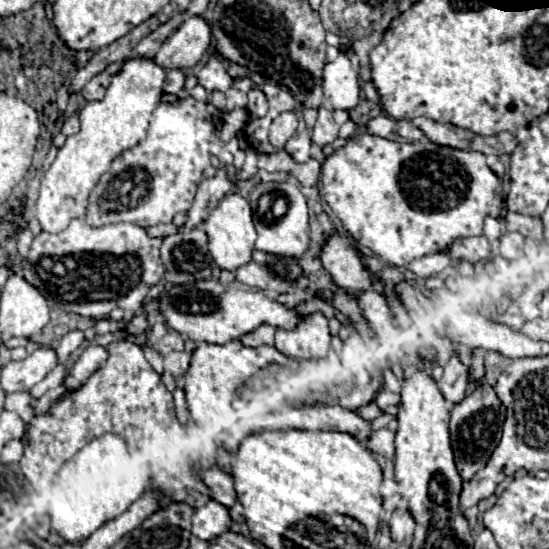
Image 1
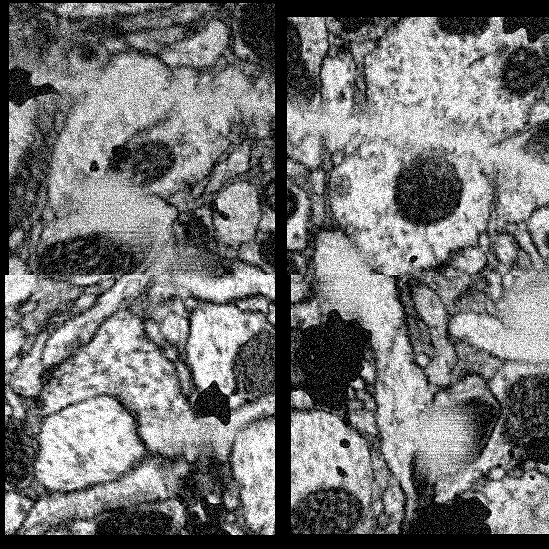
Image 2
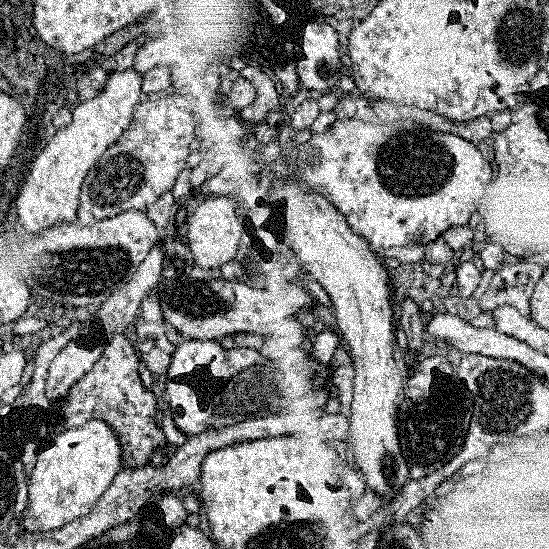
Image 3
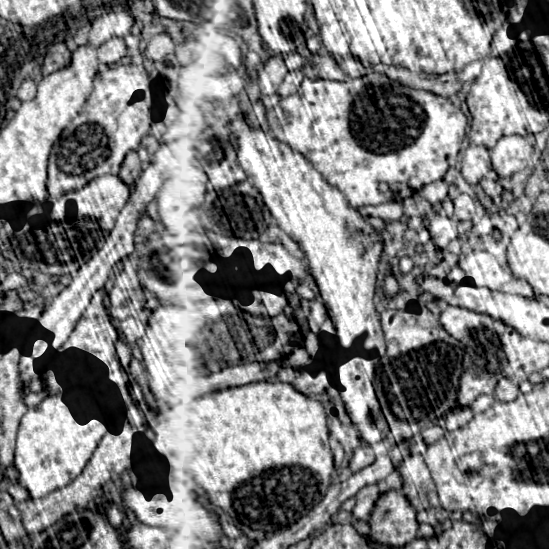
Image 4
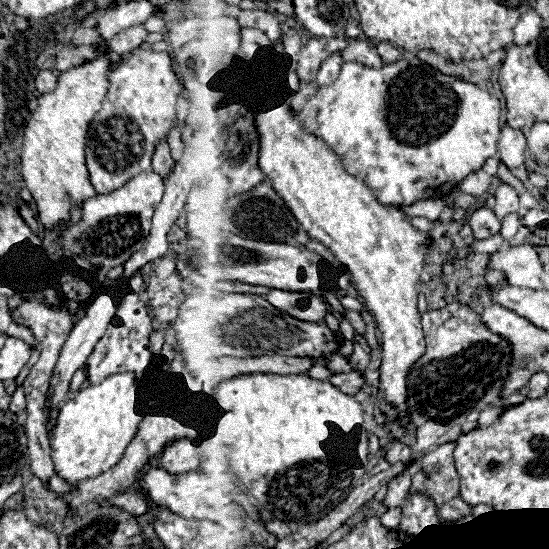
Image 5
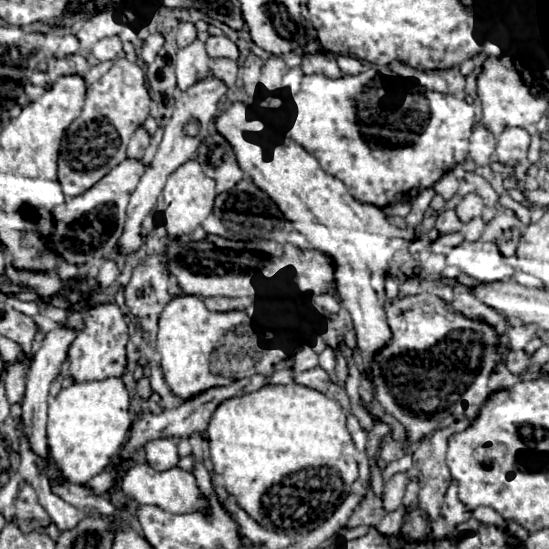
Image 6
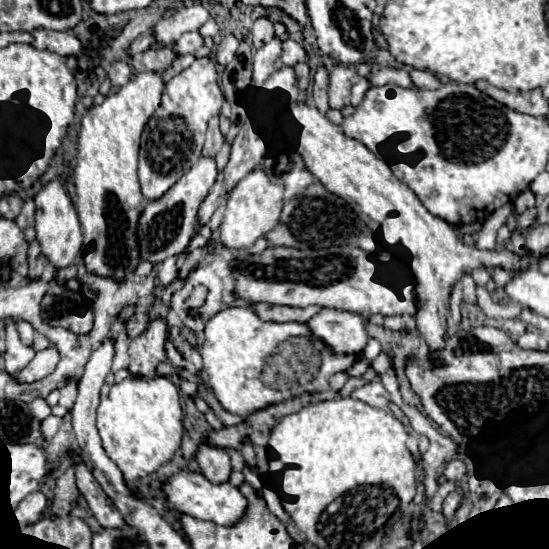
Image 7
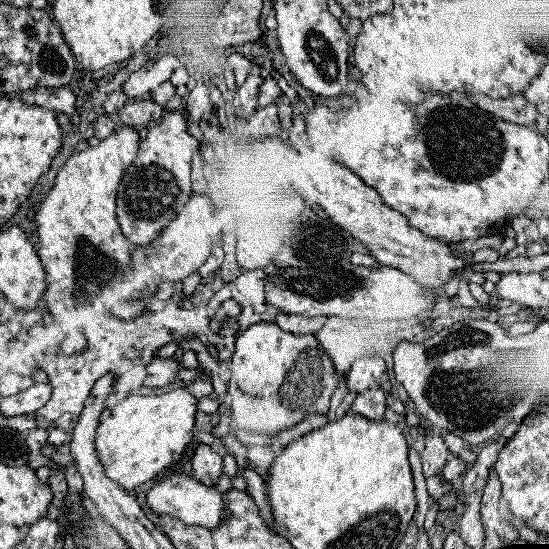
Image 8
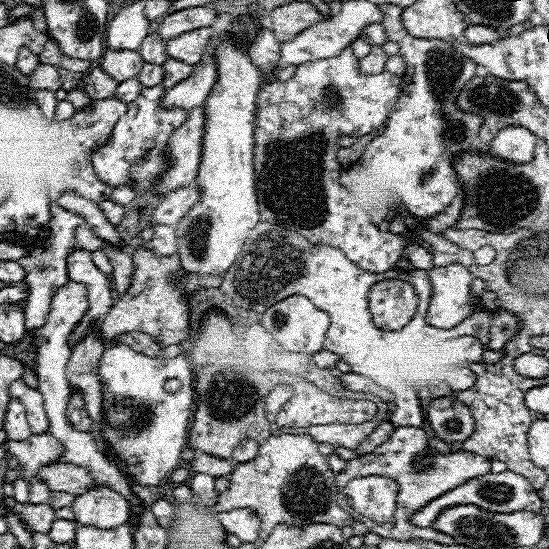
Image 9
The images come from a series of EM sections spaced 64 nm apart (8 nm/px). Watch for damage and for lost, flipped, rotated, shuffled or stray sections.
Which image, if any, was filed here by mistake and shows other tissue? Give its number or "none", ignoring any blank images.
9

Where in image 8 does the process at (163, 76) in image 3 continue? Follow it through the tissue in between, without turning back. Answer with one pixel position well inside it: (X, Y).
(162, 95)

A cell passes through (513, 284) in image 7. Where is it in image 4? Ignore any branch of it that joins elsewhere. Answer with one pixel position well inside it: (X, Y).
(481, 268)

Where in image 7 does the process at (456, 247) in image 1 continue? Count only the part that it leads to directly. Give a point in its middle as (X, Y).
(527, 199)

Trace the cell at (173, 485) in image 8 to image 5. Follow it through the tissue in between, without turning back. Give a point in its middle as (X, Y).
(192, 496)

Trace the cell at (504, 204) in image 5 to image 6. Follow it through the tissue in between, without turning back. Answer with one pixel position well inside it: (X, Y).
(465, 214)

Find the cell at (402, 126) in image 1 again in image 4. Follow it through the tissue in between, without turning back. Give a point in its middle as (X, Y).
(353, 68)

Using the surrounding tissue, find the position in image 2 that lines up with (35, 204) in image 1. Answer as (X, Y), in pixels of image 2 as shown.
(48, 180)

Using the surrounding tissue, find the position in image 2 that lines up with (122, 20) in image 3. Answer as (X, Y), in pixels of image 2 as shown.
(141, 11)

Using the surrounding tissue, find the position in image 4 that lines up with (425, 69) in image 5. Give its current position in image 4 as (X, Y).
(392, 84)

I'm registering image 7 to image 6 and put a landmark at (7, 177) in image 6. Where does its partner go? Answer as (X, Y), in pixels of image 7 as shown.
(92, 164)

